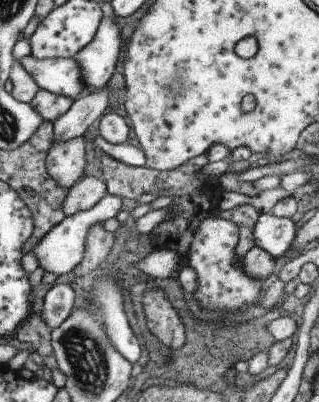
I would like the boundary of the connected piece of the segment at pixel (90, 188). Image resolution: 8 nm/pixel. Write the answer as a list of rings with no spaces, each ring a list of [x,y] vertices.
[[[85,176],[69,188],[62,209],[65,216],[73,216],[76,212],[89,210],[106,194],[106,184],[95,176]]]

